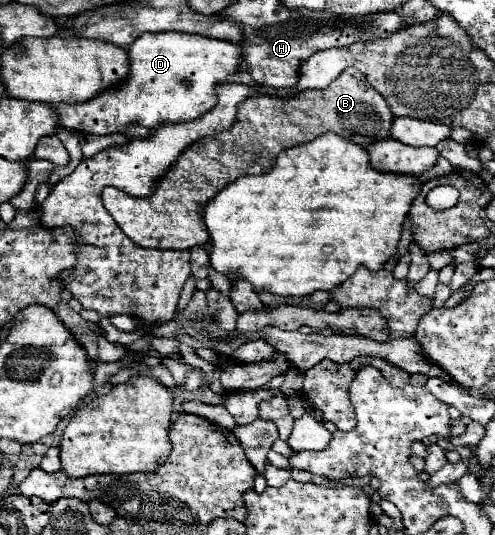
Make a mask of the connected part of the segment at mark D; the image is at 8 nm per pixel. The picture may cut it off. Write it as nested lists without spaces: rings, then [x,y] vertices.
[[[186,32],[144,33],[138,40],[134,40],[134,44],[130,44],[128,56],[130,56],[130,76],[118,88],[102,92],[96,100],[88,100],[84,104],[56,106],[62,126],[80,134],[112,134],[112,132],[122,132],[128,124],[156,128],[164,122],[176,124],[176,122],[194,120],[216,106],[216,88],[230,74],[236,74],[242,64],[242,48],[238,44],[198,34],[186,34]]]

